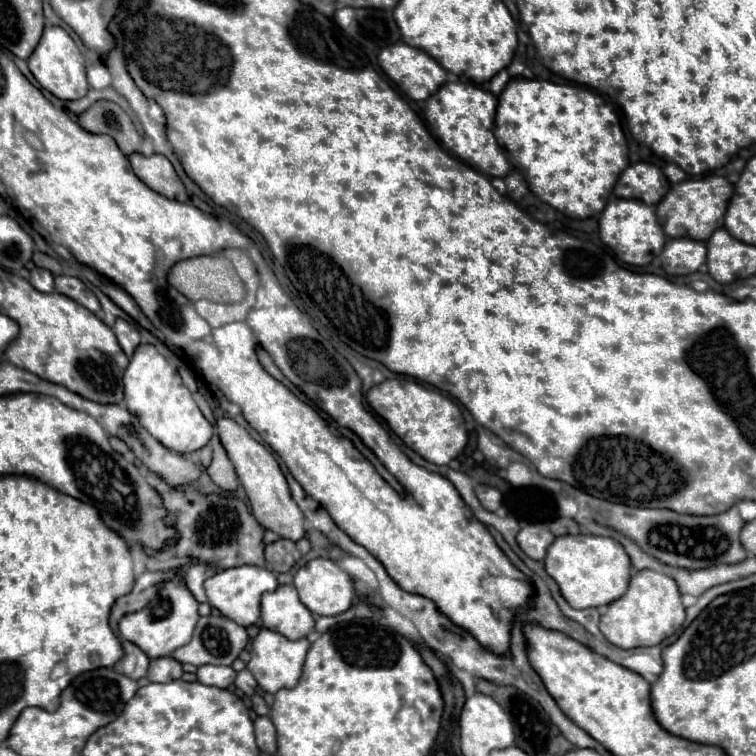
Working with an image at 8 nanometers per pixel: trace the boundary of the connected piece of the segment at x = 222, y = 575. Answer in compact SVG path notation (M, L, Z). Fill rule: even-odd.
M238 566L238 568L218 570L214 576L210 576L204 582L210 606L218 608L222 616L234 620L240 626L252 626L260 618L260 598L264 592L276 590L276 586L278 586L276 574L258 566Z

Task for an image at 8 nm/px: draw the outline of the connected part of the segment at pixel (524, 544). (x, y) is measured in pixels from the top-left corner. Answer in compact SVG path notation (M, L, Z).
M528 524L516 536L518 546L532 560L544 560L548 546L554 542L554 534L544 524Z

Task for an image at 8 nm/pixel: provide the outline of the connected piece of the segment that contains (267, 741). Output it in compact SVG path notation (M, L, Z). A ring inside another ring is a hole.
M258 716L254 720L254 730L256 730L256 744L262 752L274 754L276 752L276 730L270 722L268 716Z

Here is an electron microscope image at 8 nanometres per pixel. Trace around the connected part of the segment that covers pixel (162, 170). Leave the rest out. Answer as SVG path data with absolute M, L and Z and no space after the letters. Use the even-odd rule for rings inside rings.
M134 152L128 156L128 160L132 164L134 174L154 192L166 198L176 198L180 192L184 192L184 184L180 182L172 162L166 156L162 154L144 156L144 154Z

